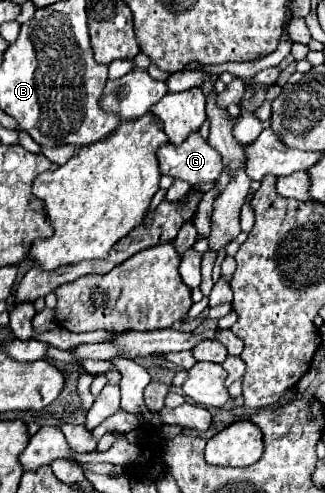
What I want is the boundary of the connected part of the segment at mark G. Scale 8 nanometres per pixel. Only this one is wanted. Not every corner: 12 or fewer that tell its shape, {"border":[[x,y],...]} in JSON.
{"border":[[190,134],[162,144],[160,172],[192,188],[214,184],[222,156]]}

